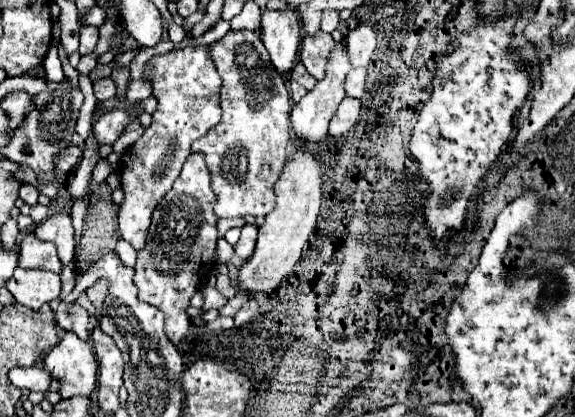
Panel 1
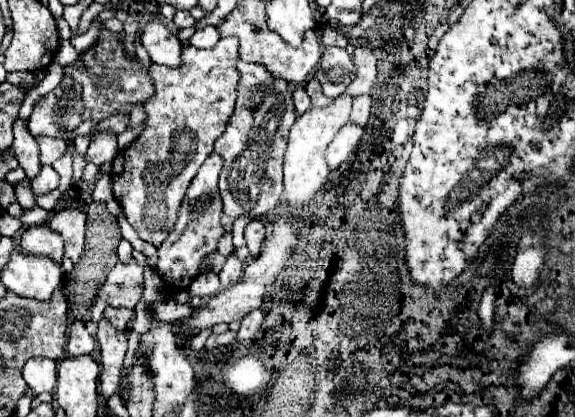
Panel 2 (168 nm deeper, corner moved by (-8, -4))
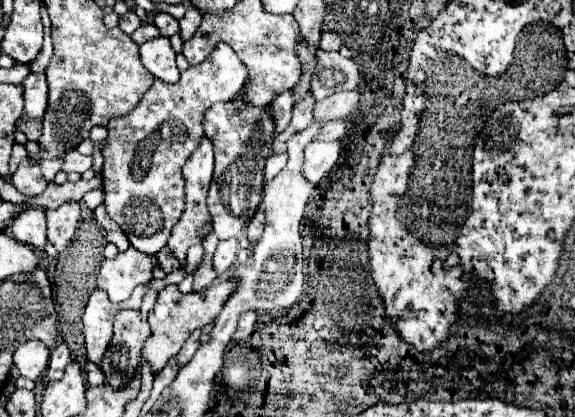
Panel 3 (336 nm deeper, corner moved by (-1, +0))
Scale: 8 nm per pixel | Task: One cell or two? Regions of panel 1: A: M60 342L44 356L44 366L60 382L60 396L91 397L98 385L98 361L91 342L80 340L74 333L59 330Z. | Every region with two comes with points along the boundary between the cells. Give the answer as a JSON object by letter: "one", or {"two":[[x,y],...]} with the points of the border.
{"A":"one"}

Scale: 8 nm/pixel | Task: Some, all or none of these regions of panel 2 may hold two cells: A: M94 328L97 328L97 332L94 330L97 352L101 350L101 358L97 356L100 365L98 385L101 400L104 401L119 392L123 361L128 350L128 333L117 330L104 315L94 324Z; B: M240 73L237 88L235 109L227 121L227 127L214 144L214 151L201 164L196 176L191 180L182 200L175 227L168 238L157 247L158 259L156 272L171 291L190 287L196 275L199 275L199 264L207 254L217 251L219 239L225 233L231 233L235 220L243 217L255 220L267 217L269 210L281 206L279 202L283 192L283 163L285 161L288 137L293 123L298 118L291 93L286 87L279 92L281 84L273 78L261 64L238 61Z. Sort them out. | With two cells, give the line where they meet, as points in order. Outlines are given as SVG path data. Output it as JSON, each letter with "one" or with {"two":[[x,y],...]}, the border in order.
{"A":"one","B":{"two":[[213,151],[222,158],[217,186],[222,206],[219,220],[226,232]]}}

